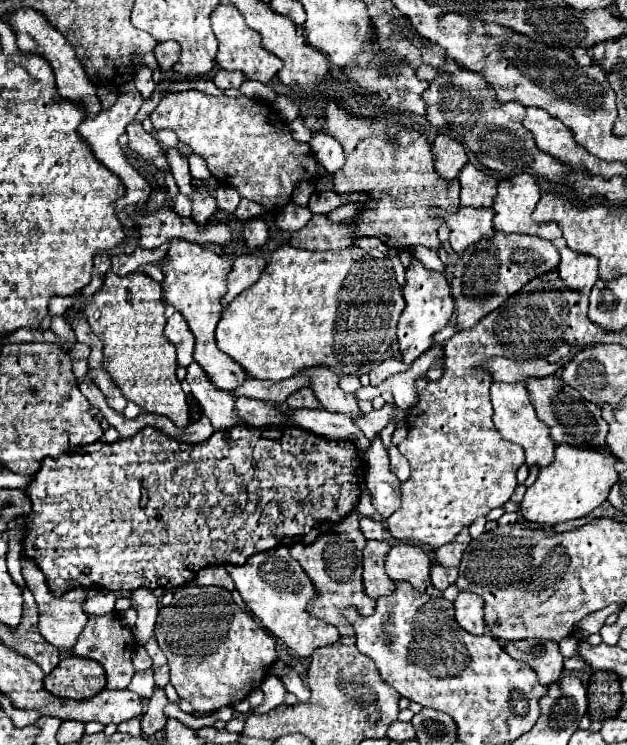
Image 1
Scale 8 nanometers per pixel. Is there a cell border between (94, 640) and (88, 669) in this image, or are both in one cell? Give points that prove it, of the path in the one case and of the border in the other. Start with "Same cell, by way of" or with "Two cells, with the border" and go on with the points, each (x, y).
Two cells, with the border (71, 653), (75, 656), (82, 656), (83, 658), (99, 662), (104, 668), (105, 676), (107, 677), (106, 687)

